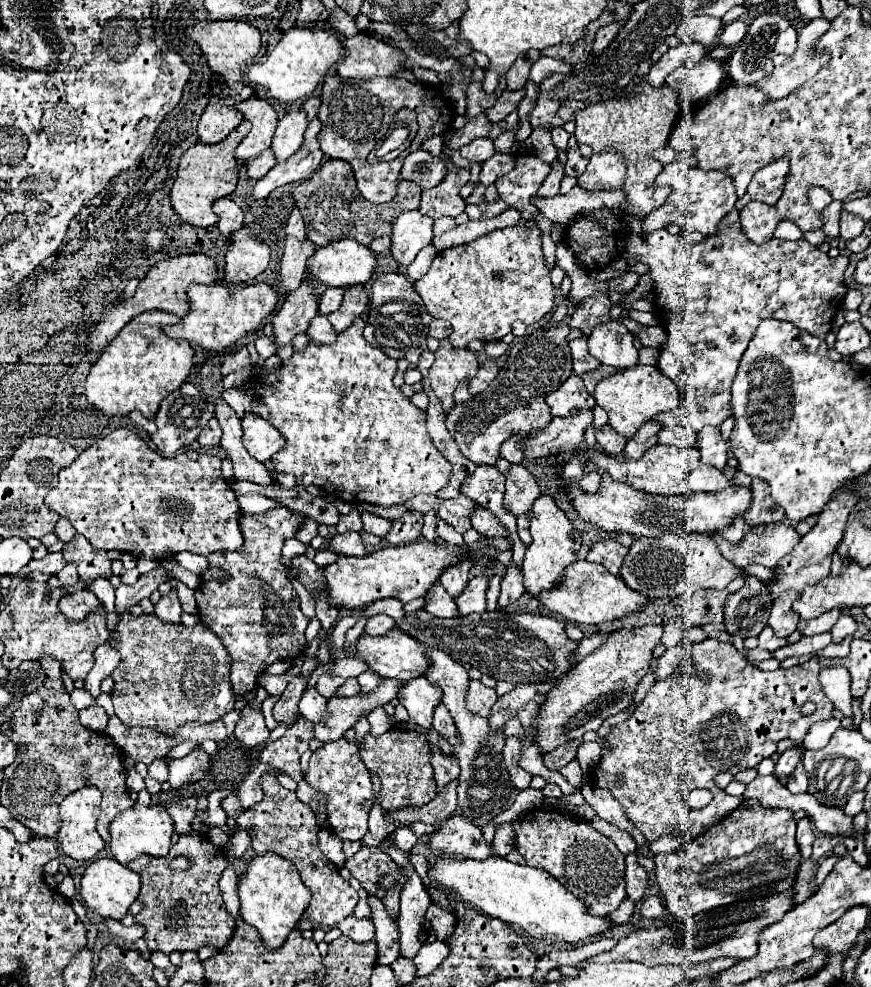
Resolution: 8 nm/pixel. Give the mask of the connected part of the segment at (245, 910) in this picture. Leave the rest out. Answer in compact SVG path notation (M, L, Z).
M276 853L258 855L248 863L248 867L250 869L238 883L240 915L246 923L258 929L262 943L268 945L268 949L280 949L290 931L298 927L298 921L310 905L310 893L294 865Z

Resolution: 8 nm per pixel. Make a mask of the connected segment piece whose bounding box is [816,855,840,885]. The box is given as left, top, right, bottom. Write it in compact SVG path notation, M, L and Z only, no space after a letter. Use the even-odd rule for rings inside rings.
M828 855L826 859L820 861L820 869L818 869L818 875L816 875L816 885L820 885L824 881L824 877L834 869L834 865L836 865L838 859L840 857L836 857L836 855Z

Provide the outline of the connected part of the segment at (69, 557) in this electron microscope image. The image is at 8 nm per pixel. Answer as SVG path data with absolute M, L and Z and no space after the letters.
M76 535L70 543L64 545L62 555L68 563L74 563L80 573L80 581L88 587L98 577L112 575L110 559L106 551L96 551L84 537Z

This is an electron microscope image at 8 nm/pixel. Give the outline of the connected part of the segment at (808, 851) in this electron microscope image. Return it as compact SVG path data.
M802 817L798 821L798 831L796 831L796 841L798 841L802 857L810 857L812 855L812 843L814 843L814 839L816 839L816 833L814 833L812 821L808 817Z

